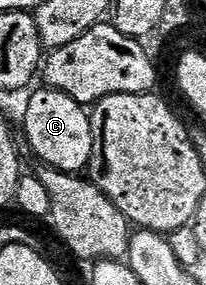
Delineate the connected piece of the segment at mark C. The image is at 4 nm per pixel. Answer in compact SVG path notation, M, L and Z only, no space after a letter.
M46 86L35 90L25 120L21 123L21 130L27 135L28 146L43 159L42 163L46 167L79 174L90 160L92 163L93 141L90 115L88 109L73 98L69 98L69 94Z

